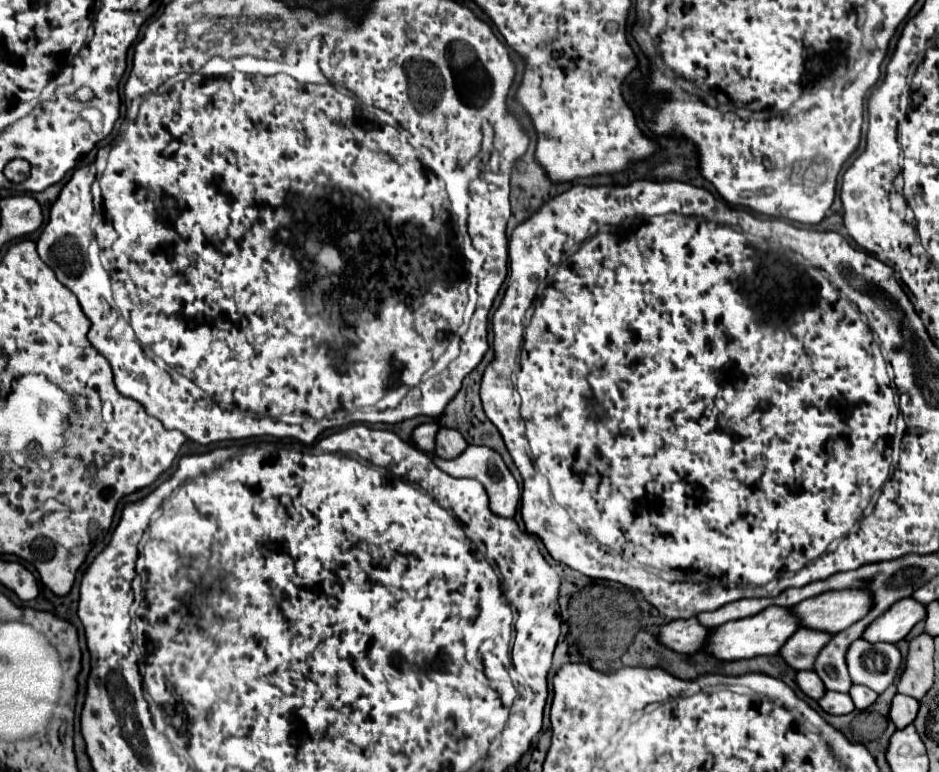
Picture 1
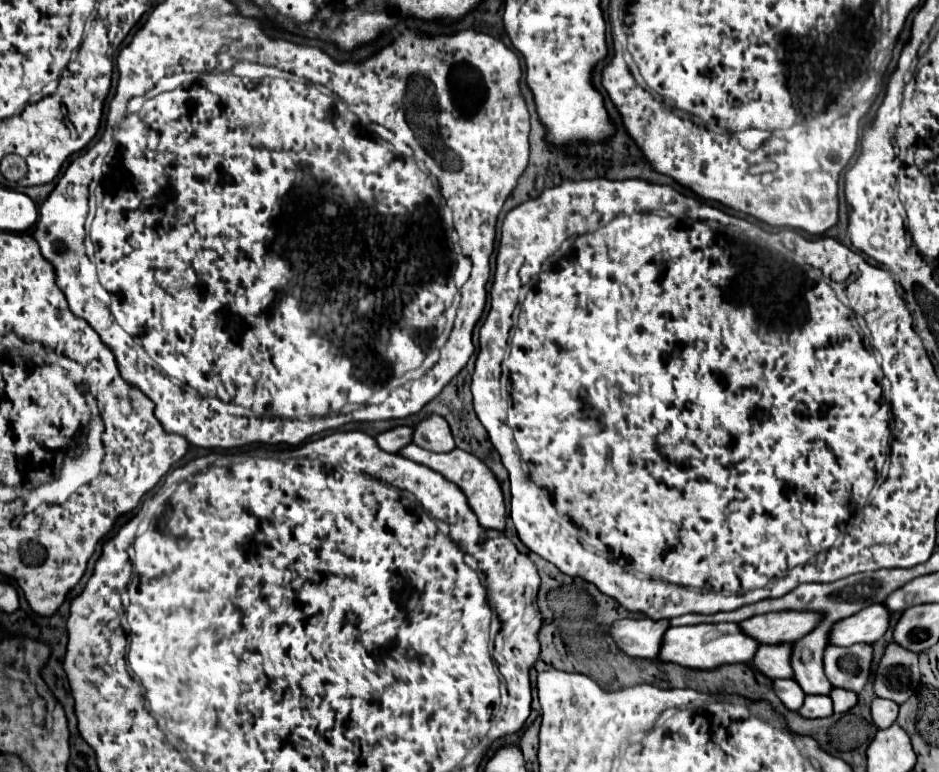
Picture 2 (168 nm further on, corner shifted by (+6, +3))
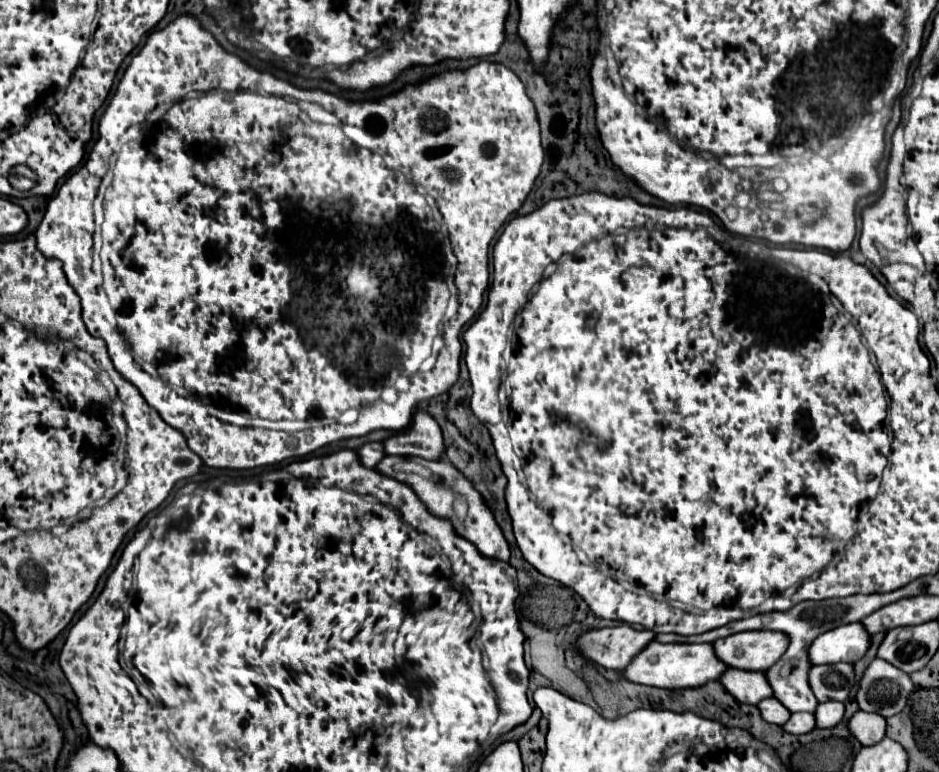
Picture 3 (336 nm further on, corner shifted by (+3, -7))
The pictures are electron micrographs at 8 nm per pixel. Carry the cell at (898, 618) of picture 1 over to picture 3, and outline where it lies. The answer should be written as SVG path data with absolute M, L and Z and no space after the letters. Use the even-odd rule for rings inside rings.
M862 622L842 624L834 630L818 636L810 646L812 664L836 664L836 662L858 662L870 648L870 634Z

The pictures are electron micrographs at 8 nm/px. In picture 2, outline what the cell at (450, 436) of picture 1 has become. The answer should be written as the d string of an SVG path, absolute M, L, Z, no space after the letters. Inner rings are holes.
M437 414L427 416L413 428L413 444L431 452L451 452L455 448L447 420Z

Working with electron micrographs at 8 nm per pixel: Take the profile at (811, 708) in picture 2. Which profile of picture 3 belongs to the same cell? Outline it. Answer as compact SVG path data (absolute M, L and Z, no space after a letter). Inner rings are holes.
M796 712L792 714L792 718L784 724L784 730L790 732L790 734L806 734L806 732L812 732L816 726L814 726L814 714L812 712Z

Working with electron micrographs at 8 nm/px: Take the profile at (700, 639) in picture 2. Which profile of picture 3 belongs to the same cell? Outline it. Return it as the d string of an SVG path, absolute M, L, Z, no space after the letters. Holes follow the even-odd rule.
M652 642L648 644L630 664L624 668L624 676L630 682L646 684L646 686L658 686L658 688L696 688L706 682L718 680L722 672L726 672L726 664L722 664L714 656L714 646L710 642L704 644L662 644Z

